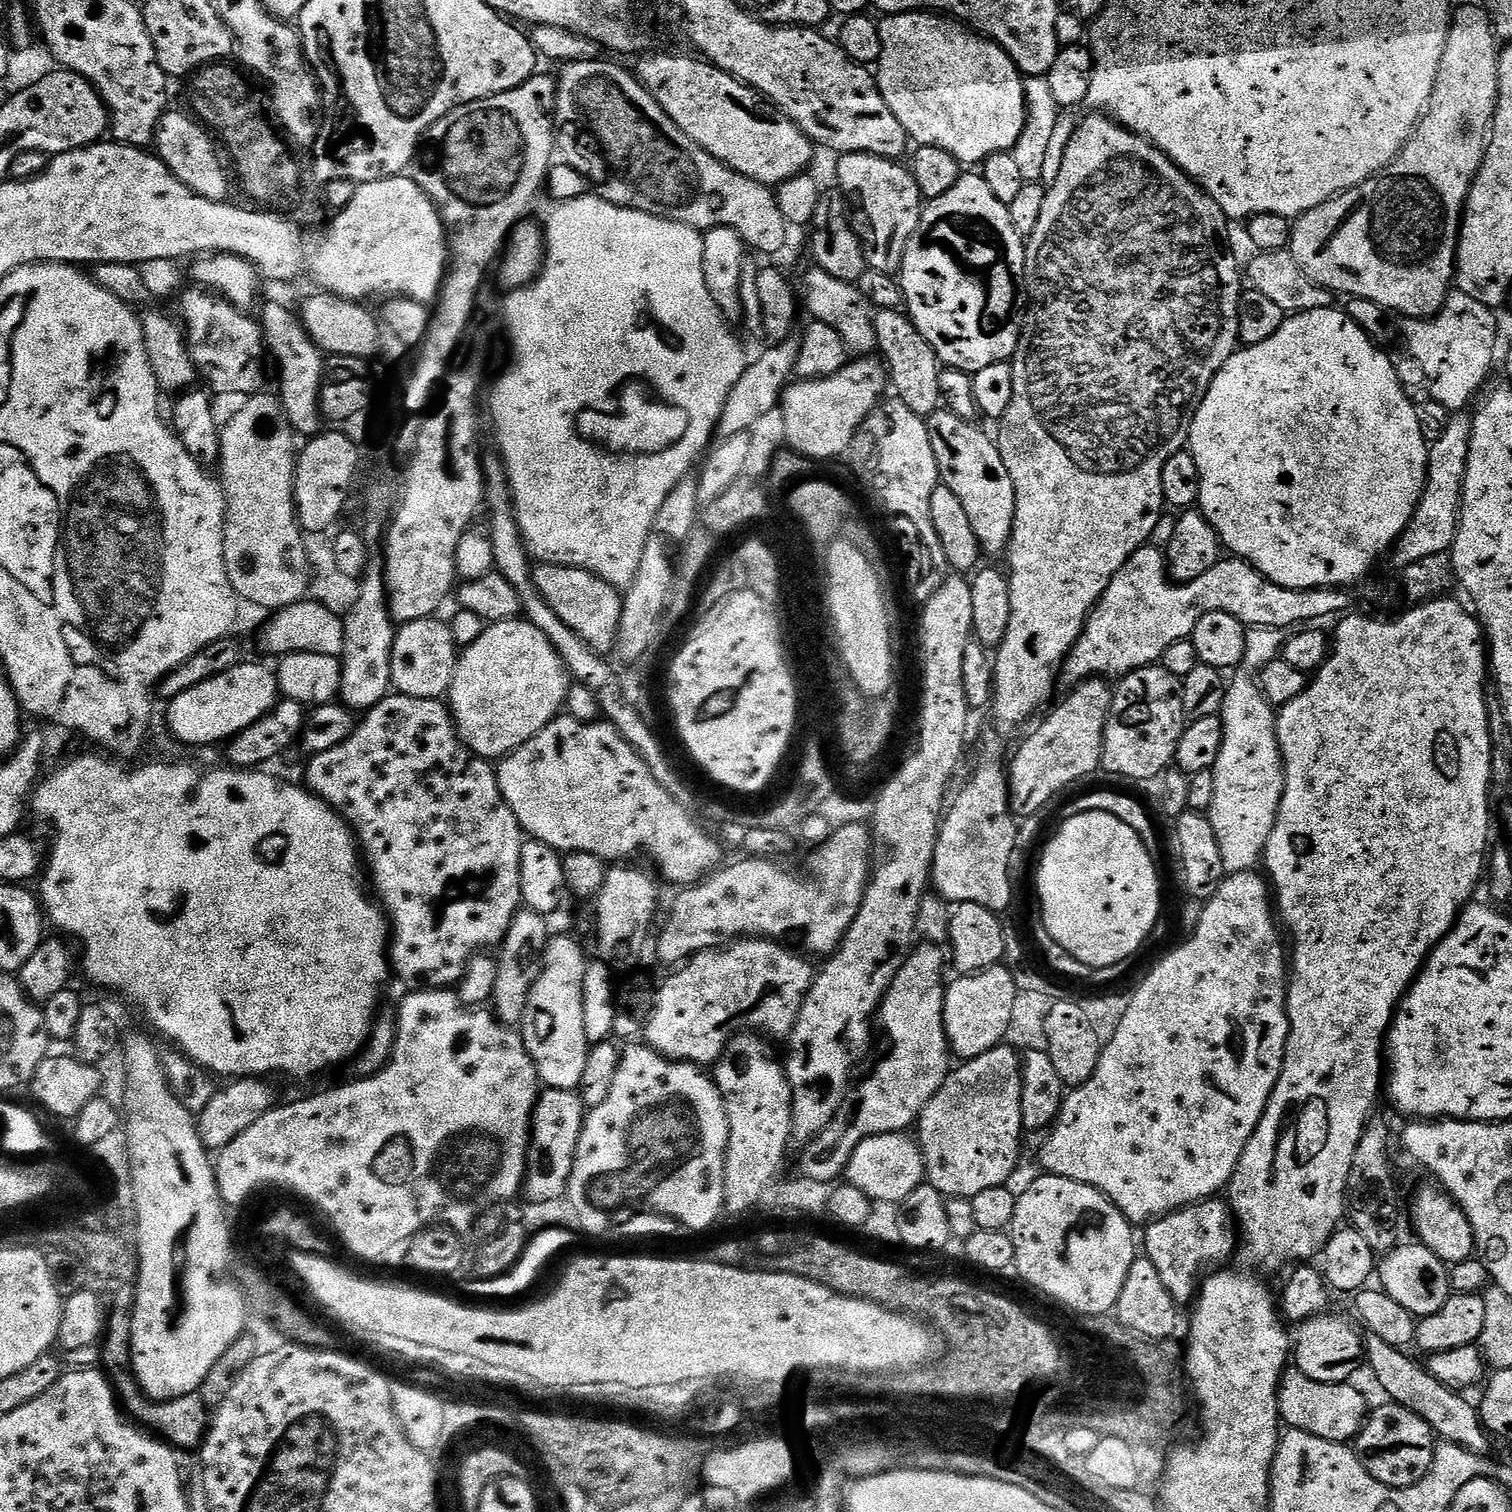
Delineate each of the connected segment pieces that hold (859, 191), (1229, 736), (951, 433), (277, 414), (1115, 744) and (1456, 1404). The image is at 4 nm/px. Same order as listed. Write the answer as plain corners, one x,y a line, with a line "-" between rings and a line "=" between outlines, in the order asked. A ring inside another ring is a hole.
845,152
839,157
840,160
836,164
836,180
838,183
839,191
844,193
844,198
848,202
851,215
854,217
852,220
852,229
856,231
856,237
860,240
860,245
864,251
864,257
868,263
869,268
878,270
879,272
890,272
893,274
899,273
902,266
902,258
906,254
906,242
910,242
910,238
914,234
914,230
918,230
918,222
920,221
920,213
922,211
922,197
918,190
918,182
914,182
911,171
907,167
903,168
903,163
895,160
887,160
885,156
875,156
870,152
=
1240,676
1229,683
1219,718
1224,724
1224,741
1222,750
1218,750
1216,764
1210,769
1214,774
1214,802
1206,815
1214,826
1218,850
1222,850
1225,873
1250,872
1264,855
1264,847
1270,838
1270,830
1274,830
1284,793
1284,759
1280,757
1280,743
1276,737
1277,713
1261,691
1260,684
1253,677
1251,680
1248,676
=
947,410
935,412
927,417
927,421
930,446
934,446
934,458
940,471
940,483
954,490
958,502
962,502
970,517
970,526
974,526
981,553
985,557
1003,557
1012,540
1016,495
1010,470
1006,470
1006,462
1002,462
997,441
993,437
991,440
979,428
979,423
964,420
=
253,394
223,425
220,434
218,478
224,492
223,560
227,578
241,601
248,601
268,612
286,608
307,597
313,577
304,542
304,532
296,517
293,494
296,468
296,445
292,425
288,423
279,399
275,395
=
1162,666
1140,668
1119,681
1112,698
1112,709
1104,731
1104,749
1100,755
1103,771
1128,780
1152,780
1175,761
1178,742
1186,727
1186,717
1180,693
1181,677
1170,674
=
1364,1336
1364,1354
1366,1368
1372,1371
1376,1384
1385,1392
1393,1404
1400,1404
1406,1410
1418,1414
1432,1427
1441,1441
1458,1444
1471,1452
1487,1453
1490,1433
1480,1421
1480,1414
1475,1403
1467,1400
1467,1395
1458,1393
1452,1388
1442,1386
1438,1378
1428,1373
1427,1367
1416,1360
1411,1360
1405,1349
1390,1346
1377,1336

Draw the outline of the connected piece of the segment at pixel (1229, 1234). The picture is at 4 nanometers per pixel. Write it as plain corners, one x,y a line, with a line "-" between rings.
1209,1198
1190,1208
1180,1208
1169,1216
1152,1221
1143,1232
1143,1255
1147,1256
1150,1262
1154,1262
1166,1290
1170,1290
1170,1294
1180,1306
1193,1303
1198,1285
1206,1272
1204,1267
1207,1264
1223,1265
1228,1262
1223,1260
1228,1260
1231,1256
1233,1259
1238,1248
1238,1225
1234,1213
1220,1198

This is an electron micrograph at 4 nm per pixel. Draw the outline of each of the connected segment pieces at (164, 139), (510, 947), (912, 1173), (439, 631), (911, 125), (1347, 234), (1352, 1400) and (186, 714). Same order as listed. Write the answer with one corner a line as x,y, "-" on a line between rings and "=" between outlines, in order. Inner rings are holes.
175,110
165,112
164,117
160,119
160,125
156,127
155,155
160,157
161,162
186,187
197,192
202,198
227,201
229,199
228,176
224,173
223,162
216,157
217,141
199,119
193,118
188,112
187,114
=
521,910
510,922
503,944
498,948
498,979
494,985
494,994
490,1004
497,1020
509,1026
516,1026
528,1012
530,990
540,973
544,947
550,939
549,921
536,912
=
907,1131
891,1132
863,1140
854,1150
854,1154
848,1163
846,1169
847,1183
853,1184
858,1190
862,1190
862,1194
866,1194
869,1200
877,1205
895,1206
906,1198
910,1198
910,1194
914,1194
914,1190
919,1184
925,1183
926,1173
924,1171
924,1155
920,1153
920,1145
913,1137
911,1140
908,1135
=
440,618
415,620
401,624
396,629
392,647
392,682
391,687
401,696
438,700
448,695
452,684
458,649
454,634
447,623
=
929,11
885,15
879,26
882,54
874,72
876,85
882,98
886,98
886,106
894,110
894,118
907,130
909,141
938,146
954,154
964,166
980,166
994,154
1012,151
1027,122
1026,80
1000,45
961,26
955,19
=
1468,4
1465,8
1457,7
1452,17
1452,29
1448,35
1446,44
1446,54
1442,56
1442,66
1438,72
1438,78
1434,82
1434,94
1428,103
1428,109
1424,111
1423,118
1420,119
1412,137
1406,142
1406,146
1401,150
1377,176
1370,177
1366,182
1362,182
1356,188
1351,188
1348,192
1343,192
1340,196
1330,198
1322,202
1314,210
1306,214
1295,217
1292,226
1292,242
1290,251
1297,259
1305,274
1315,284
1319,284
1329,291
1347,298
1366,298
1370,302
1378,302
1378,306
1387,308
1393,314
1401,317
1429,318
1436,315
1446,302
1448,295
1454,288
1454,277
1456,274
1456,251
1460,241
1460,225
1464,218
1464,208
1468,205
1468,195
1472,189
1472,184
1476,181
1476,176
1480,172
1480,167
1484,161
1484,155
1488,149
1488,142
1492,138
1492,123
1496,114
1500,98
1500,49
1501,41
1498,39
1495,28
1492,27
1492,16
1488,13
1487,7
1476,4
=
1298,1370
1285,1371
1284,1379
1280,1381
1281,1421
1288,1428
1297,1428
1318,1438
1337,1442
1355,1441
1367,1421
1369,1408
1365,1396
1354,1385
1352,1382
1314,1382
=
241,662
170,700
167,731
184,746
220,744
254,726
278,703
276,673
264,664

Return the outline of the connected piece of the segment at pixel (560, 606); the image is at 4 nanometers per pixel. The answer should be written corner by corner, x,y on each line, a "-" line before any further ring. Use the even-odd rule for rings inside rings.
537,563
533,567
532,577
550,610
554,610
554,614
558,614
558,618
562,618
562,622
566,622
566,626
570,626
570,630
574,630
574,634
586,642
586,646
601,654
611,653
615,649
624,604
621,589
592,572
561,564

